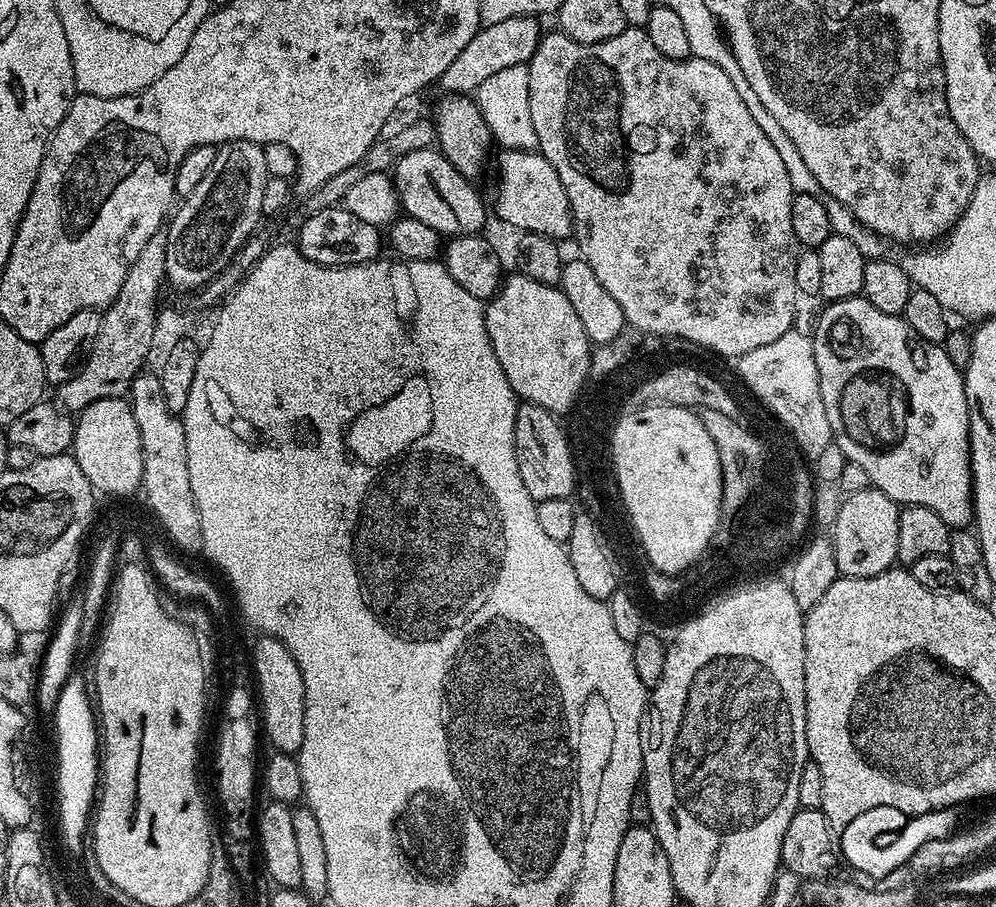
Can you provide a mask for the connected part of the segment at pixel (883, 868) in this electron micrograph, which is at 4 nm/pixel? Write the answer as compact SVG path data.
M940 808L938 811L928 811L926 814L916 815L905 821L906 826L895 838L893 844L884 846L878 844L870 834L870 820L872 814L868 811L858 814L853 822L850 822L840 831L838 836L838 850L841 857L858 872L870 877L870 880L887 878L905 865L909 858L926 842L944 839L955 833L959 827L959 809Z

